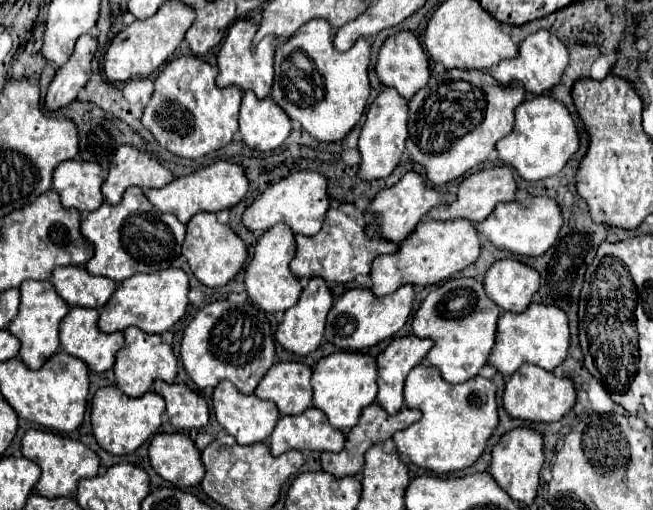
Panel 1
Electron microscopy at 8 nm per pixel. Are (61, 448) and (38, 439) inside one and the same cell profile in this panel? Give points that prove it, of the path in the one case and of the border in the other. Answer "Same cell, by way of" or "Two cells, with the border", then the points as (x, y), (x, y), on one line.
Same cell, by way of (38, 446)

